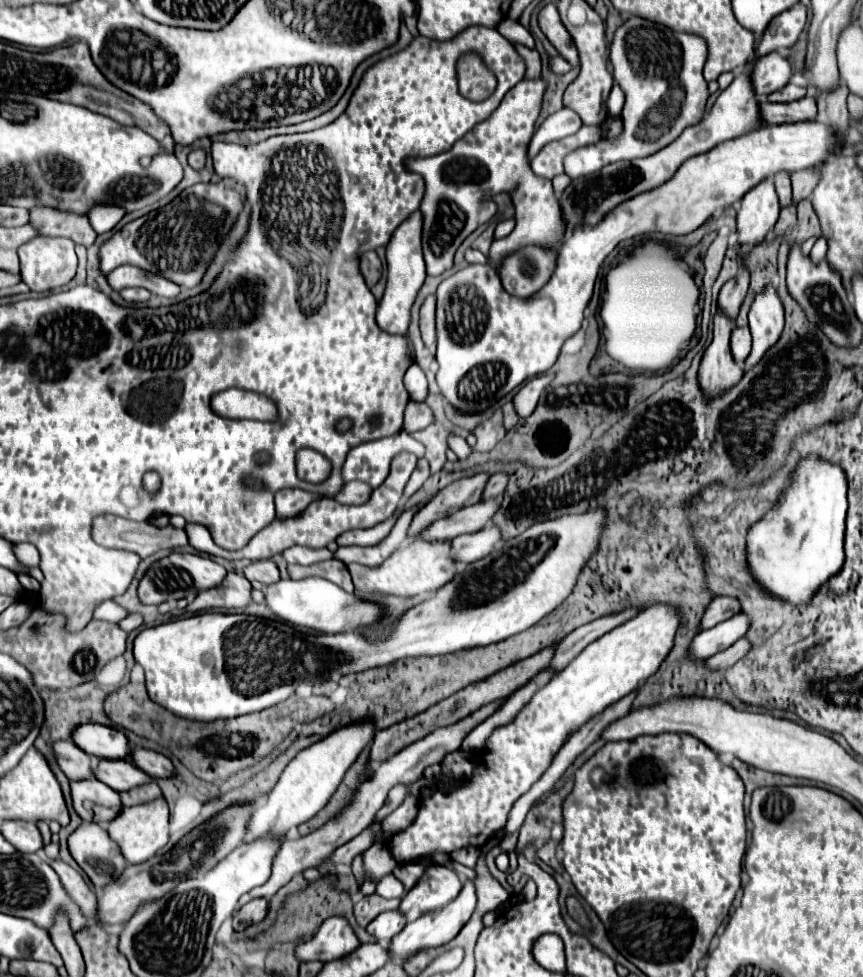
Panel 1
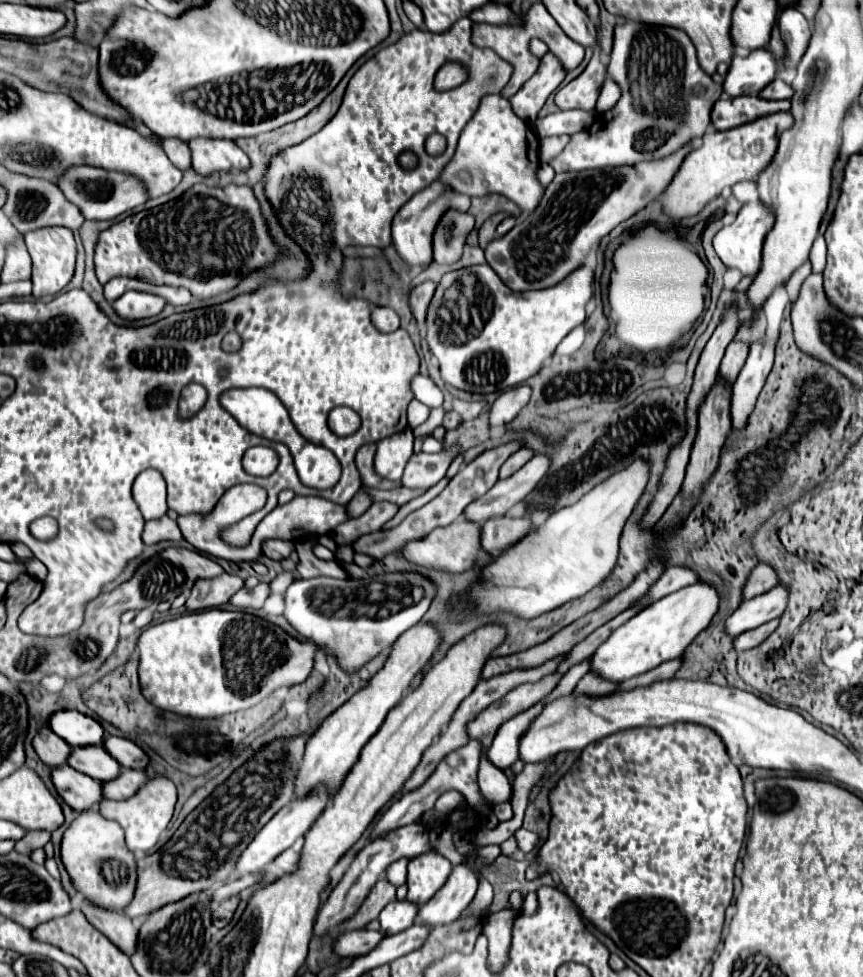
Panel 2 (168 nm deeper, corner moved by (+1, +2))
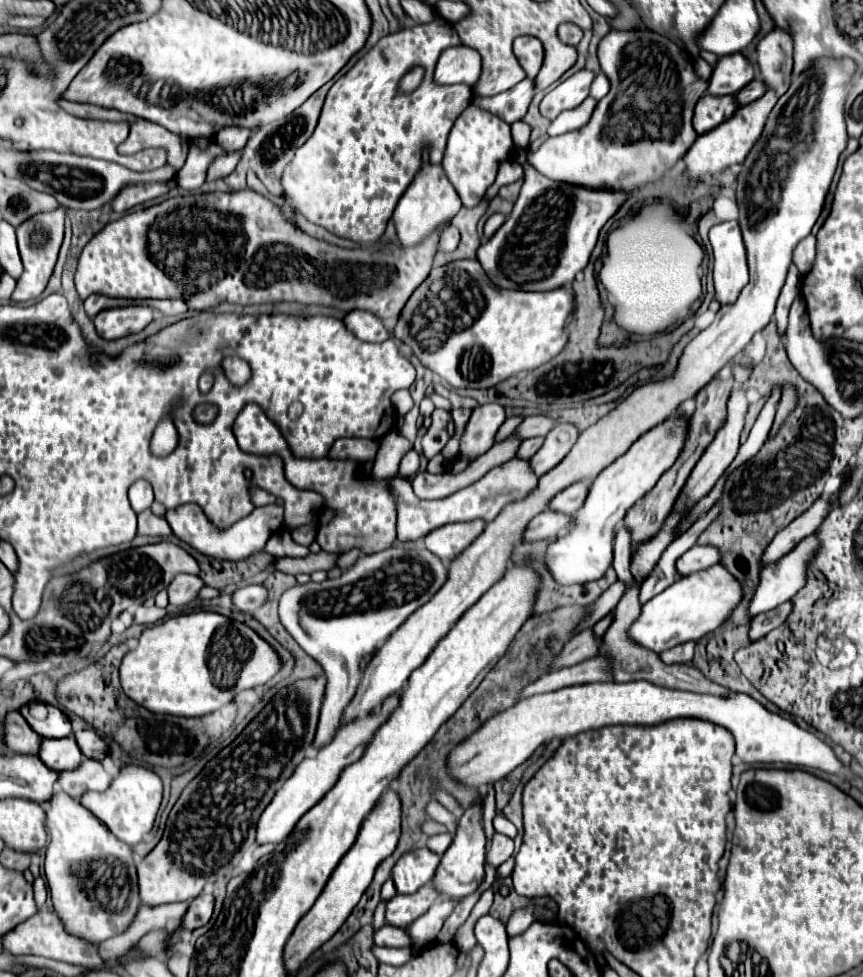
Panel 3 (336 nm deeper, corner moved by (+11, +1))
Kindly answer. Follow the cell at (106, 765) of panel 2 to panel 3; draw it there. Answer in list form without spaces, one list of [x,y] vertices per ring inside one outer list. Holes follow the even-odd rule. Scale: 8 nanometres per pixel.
[[[69,737],[69,739],[43,739],[39,759],[47,767],[53,767],[53,771],[67,771],[67,769],[75,769],[81,763],[83,753],[79,751],[73,737]]]

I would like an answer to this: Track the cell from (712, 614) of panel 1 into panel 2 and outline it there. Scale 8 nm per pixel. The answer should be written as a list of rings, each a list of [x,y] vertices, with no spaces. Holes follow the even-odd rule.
[[[757,564],[753,568],[753,572],[749,574],[745,586],[743,586],[743,600],[751,600],[759,594],[765,594],[767,590],[771,590],[777,582],[777,574],[771,566],[765,566],[765,564]]]

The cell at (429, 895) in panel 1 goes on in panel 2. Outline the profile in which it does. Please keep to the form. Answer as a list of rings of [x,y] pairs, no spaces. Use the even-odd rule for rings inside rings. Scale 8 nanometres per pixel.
[[[427,852],[421,854],[419,858],[409,860],[407,900],[411,900],[417,906],[429,902],[443,888],[443,884],[451,876],[451,870],[453,870],[451,862],[443,858],[439,852]]]

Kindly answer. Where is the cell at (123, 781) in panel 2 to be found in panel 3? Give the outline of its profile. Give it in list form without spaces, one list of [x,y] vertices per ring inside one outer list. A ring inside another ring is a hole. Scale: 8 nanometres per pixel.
[[[81,759],[81,767],[77,771],[61,771],[61,779],[57,779],[57,787],[69,793],[73,799],[81,799],[85,791],[105,791],[113,777],[101,767],[95,759]]]

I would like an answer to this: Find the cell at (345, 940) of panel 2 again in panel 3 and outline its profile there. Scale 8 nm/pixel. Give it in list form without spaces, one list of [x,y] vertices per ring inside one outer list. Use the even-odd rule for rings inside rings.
[[[385,925],[383,929],[375,931],[375,945],[385,947],[409,947],[409,935],[405,929],[397,929],[393,925]]]

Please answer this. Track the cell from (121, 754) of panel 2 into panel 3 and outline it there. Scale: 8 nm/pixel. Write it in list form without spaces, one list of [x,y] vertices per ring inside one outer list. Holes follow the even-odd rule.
[[[91,729],[89,731],[75,731],[73,737],[75,737],[75,741],[81,747],[81,753],[85,757],[101,761],[107,755],[107,751],[109,751],[107,743],[95,731],[91,731]]]

